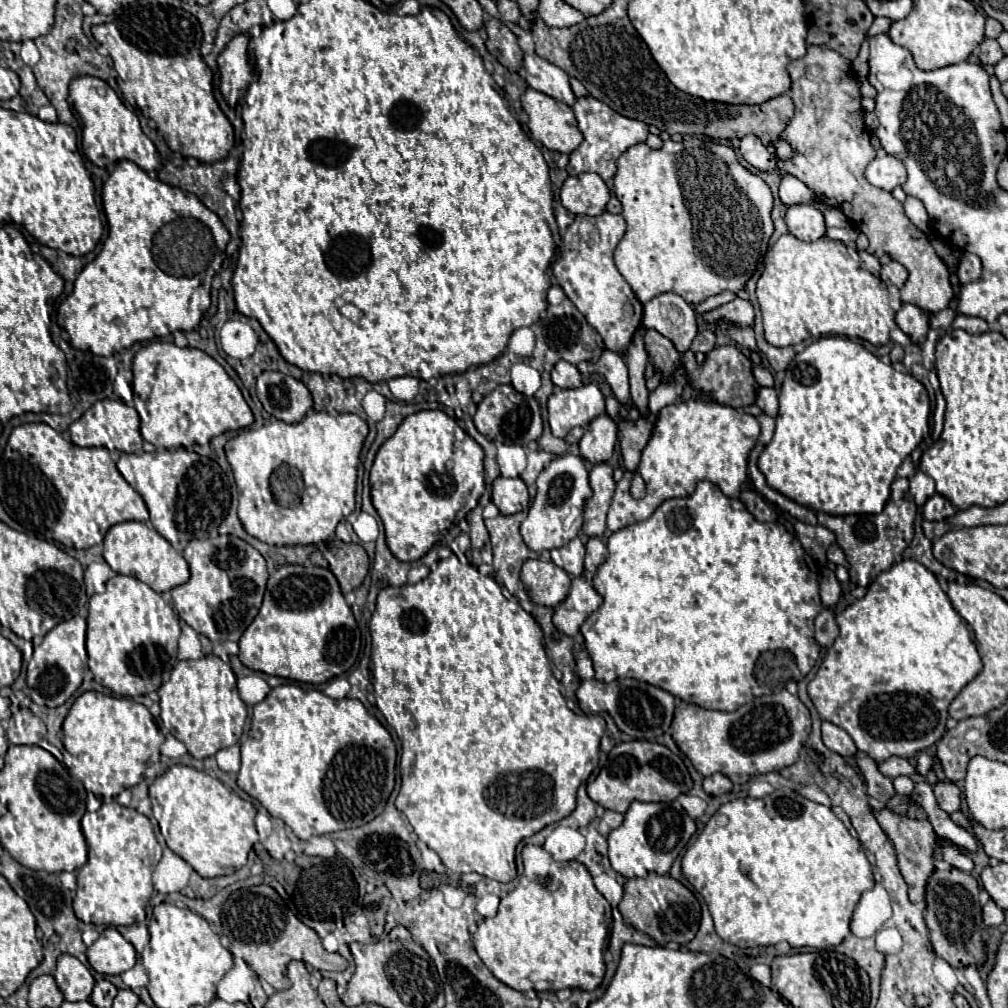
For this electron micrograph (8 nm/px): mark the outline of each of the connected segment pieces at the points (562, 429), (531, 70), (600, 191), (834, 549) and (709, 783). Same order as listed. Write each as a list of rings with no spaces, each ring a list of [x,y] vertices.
[[[595,384],[573,390],[557,388],[547,400],[547,412],[553,436],[565,438],[571,428],[587,426],[591,418],[605,412],[605,396]]]
[[[525,54],[523,72],[525,72],[523,78],[531,88],[535,88],[559,102],[567,102],[569,106],[571,106],[571,102],[575,102],[575,94],[569,86],[569,76],[563,70],[559,70],[559,66],[551,64],[549,60],[545,60],[537,54]]]
[[[585,172],[579,176],[569,176],[561,188],[561,204],[573,214],[599,216],[605,212],[609,198],[609,188],[599,174]]]
[[[833,545],[829,550],[826,554],[828,561],[833,562],[836,565],[842,565],[846,568],[849,568],[849,564],[847,564],[847,561],[845,560],[845,555],[843,554],[843,550],[841,550],[839,546]]]
[[[713,774],[709,778],[703,780],[703,790],[709,794],[709,796],[719,796],[719,794],[725,794],[733,788],[731,780],[723,774]]]

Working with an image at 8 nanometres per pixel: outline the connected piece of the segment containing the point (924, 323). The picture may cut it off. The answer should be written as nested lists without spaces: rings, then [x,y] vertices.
[[[903,304],[895,316],[897,326],[915,342],[921,344],[929,332],[929,314],[915,304]]]

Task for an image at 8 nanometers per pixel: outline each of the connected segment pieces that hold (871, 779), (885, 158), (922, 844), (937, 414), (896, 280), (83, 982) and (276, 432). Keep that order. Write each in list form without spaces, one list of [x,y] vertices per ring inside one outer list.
[[[857,752],[855,754],[855,760],[857,760],[857,766],[859,770],[863,772],[865,776],[865,782],[867,782],[867,794],[875,800],[881,800],[881,802],[889,802],[893,796],[895,796],[895,788],[891,784],[891,778],[883,776],[877,768],[877,762],[865,754],[865,752]]]
[[[877,154],[877,158],[869,162],[869,166],[865,170],[865,178],[875,188],[891,192],[893,188],[905,184],[907,172],[905,172],[905,166],[899,158],[889,156],[889,154]]]
[[[883,806],[881,810],[871,810],[871,812],[873,812],[875,820],[881,824],[881,828],[887,832],[887,836],[891,838],[891,842],[897,850],[899,870],[901,870],[901,876],[903,876],[903,880],[907,882],[907,888],[909,888],[909,900],[913,904],[923,902],[927,878],[931,876],[931,870],[935,868],[935,864],[933,864],[933,852],[935,852],[933,826],[929,824],[929,820],[913,820],[909,816],[895,814],[887,806]]]
[[[941,392],[936,393],[935,399],[937,404],[935,404],[935,409],[933,411],[934,425],[931,434],[931,444],[928,447],[931,447],[932,444],[939,439],[943,430],[944,414],[946,411],[946,402]]]
[[[891,260],[887,262],[883,268],[881,268],[881,280],[887,284],[887,286],[897,286],[901,288],[907,280],[907,270],[897,262],[897,260]]]
[[[61,954],[57,958],[57,968],[55,968],[53,978],[57,980],[59,990],[63,992],[65,1000],[69,1000],[69,1002],[87,1000],[91,996],[91,990],[95,984],[87,966],[83,966],[71,954]]]
[[[311,412],[307,414],[301,422],[295,422],[295,424],[287,424],[287,422],[269,422],[257,430],[243,429],[235,438],[231,438],[227,444],[225,444],[225,454],[227,454],[227,460],[233,468],[233,474],[235,474],[235,482],[237,482],[237,488],[239,488],[239,518],[241,518],[241,524],[243,528],[259,538],[261,542],[265,544],[319,544],[323,540],[327,540],[329,536],[335,534],[335,526],[345,520],[353,510],[355,510],[355,482],[357,482],[357,462],[360,462],[361,446],[363,446],[363,440],[367,436],[367,422],[361,420],[357,414],[337,414],[337,416],[331,416],[327,412]]]

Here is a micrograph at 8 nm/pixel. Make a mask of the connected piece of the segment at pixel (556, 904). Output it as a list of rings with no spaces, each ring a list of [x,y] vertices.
[[[525,844],[521,852],[523,860],[523,876],[515,890],[505,894],[499,904],[499,912],[493,918],[485,918],[479,924],[479,930],[473,934],[473,944],[483,960],[483,964],[513,990],[527,992],[557,992],[563,988],[581,988],[595,990],[605,974],[605,950],[609,946],[611,932],[611,906],[597,892],[589,870],[577,862],[555,862],[541,846]]]

